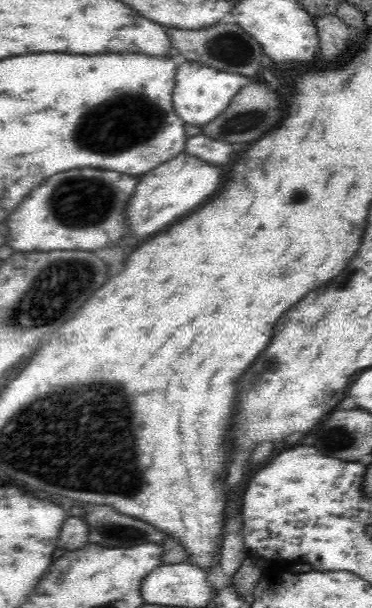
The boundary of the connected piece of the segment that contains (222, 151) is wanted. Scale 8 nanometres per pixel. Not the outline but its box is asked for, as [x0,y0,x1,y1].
[185,135,235,165]

